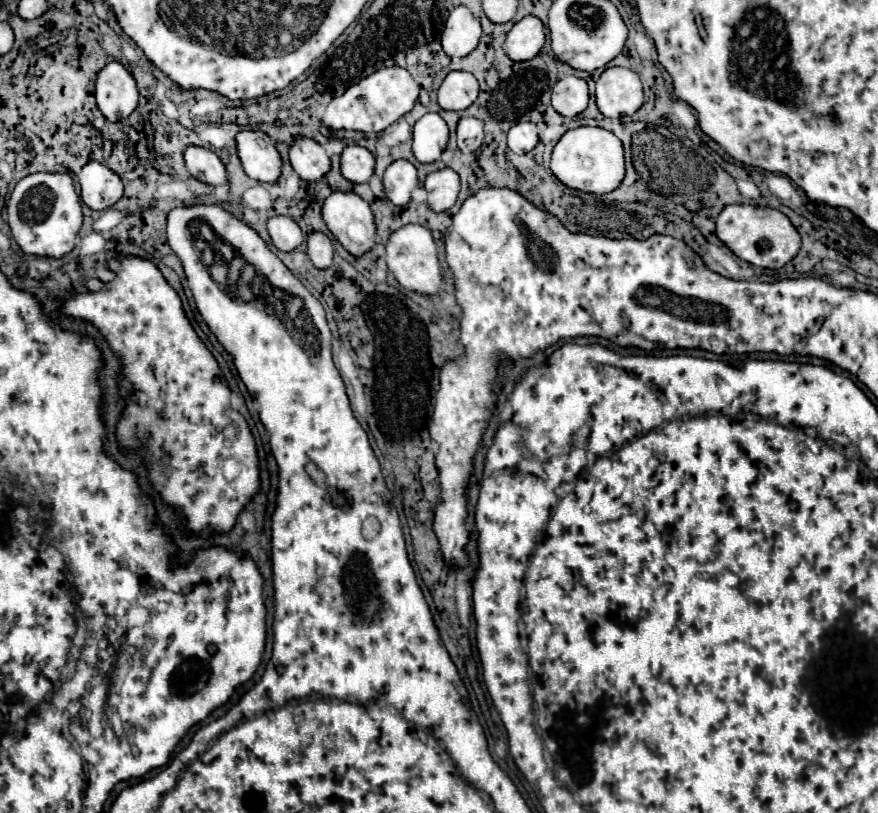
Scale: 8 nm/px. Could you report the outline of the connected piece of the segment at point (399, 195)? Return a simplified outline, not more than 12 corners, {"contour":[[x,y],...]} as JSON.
{"contour":[[408,160],[386,168],[384,192],[404,208],[418,186],[418,174]]}

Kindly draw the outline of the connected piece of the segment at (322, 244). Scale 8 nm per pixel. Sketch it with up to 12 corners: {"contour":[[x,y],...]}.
{"contour":[[310,234],[308,258],[320,270],[332,264],[332,242]]}

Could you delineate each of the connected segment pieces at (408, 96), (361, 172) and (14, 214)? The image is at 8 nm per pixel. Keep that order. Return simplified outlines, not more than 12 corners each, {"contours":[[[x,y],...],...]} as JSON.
{"contours":[[[384,68],[336,96],[330,130],[382,132],[408,114],[418,86]],[[346,146],[342,176],[364,184],[374,174],[374,156],[362,146]],[[70,174],[22,178],[6,210],[24,254],[62,258],[82,206]]]}

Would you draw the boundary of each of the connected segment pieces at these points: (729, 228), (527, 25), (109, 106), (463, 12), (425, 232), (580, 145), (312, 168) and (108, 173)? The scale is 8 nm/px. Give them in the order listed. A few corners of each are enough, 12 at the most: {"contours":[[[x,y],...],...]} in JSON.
{"contours":[[[730,204],[716,236],[740,260],[782,268],[800,234],[774,208]],[[526,16],[506,36],[514,62],[534,58],[544,46],[544,24]],[[106,64],[96,104],[106,120],[128,118],[138,104],[128,68]],[[466,6],[450,12],[442,32],[444,52],[468,56],[482,35]],[[420,224],[396,230],[386,262],[402,288],[444,296],[438,248]],[[568,130],[550,170],[568,188],[606,194],[624,178],[622,142]],[[316,140],[292,142],[290,162],[306,182],[322,180],[332,168]],[[106,164],[82,168],[80,196],[92,210],[122,198],[122,182]]]}

